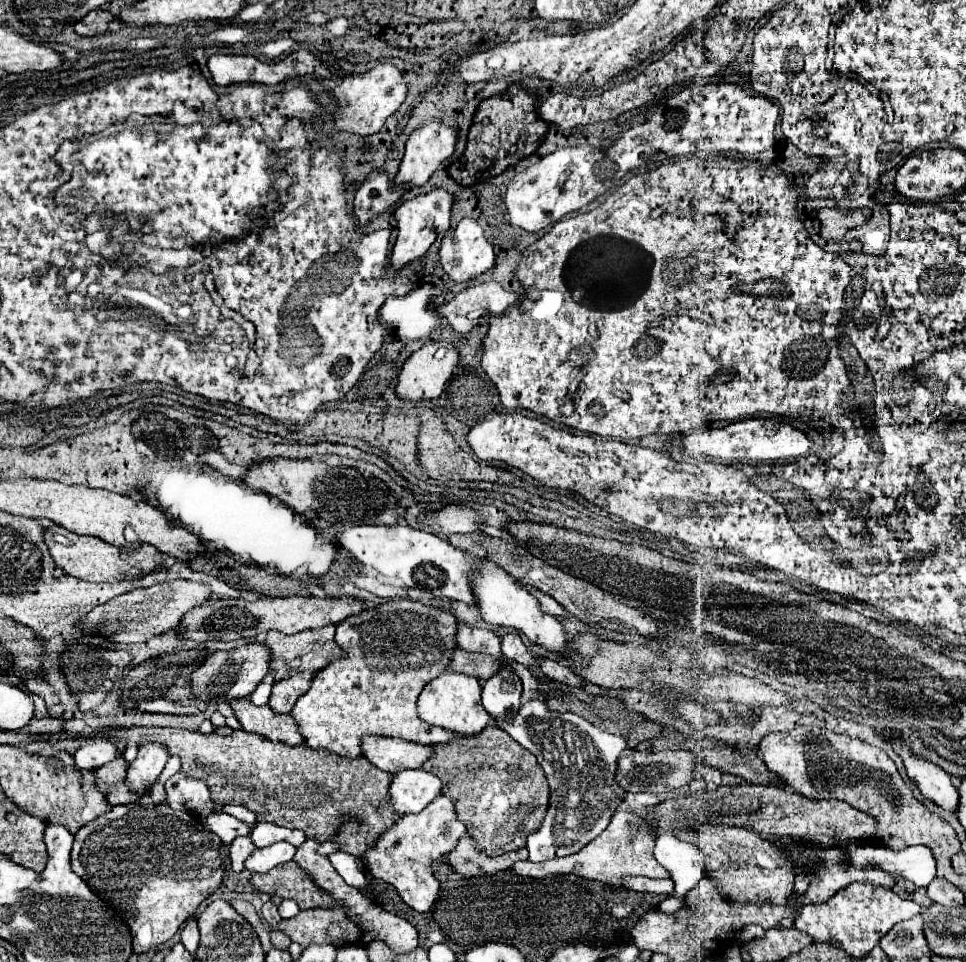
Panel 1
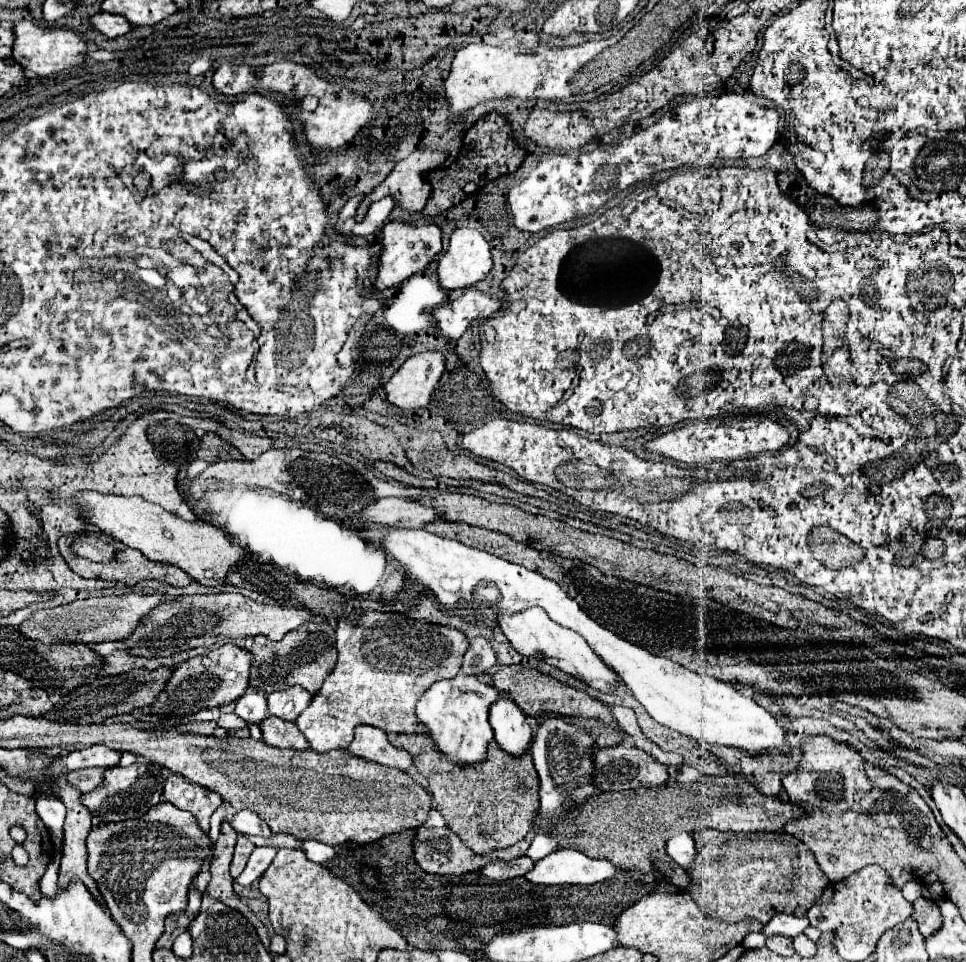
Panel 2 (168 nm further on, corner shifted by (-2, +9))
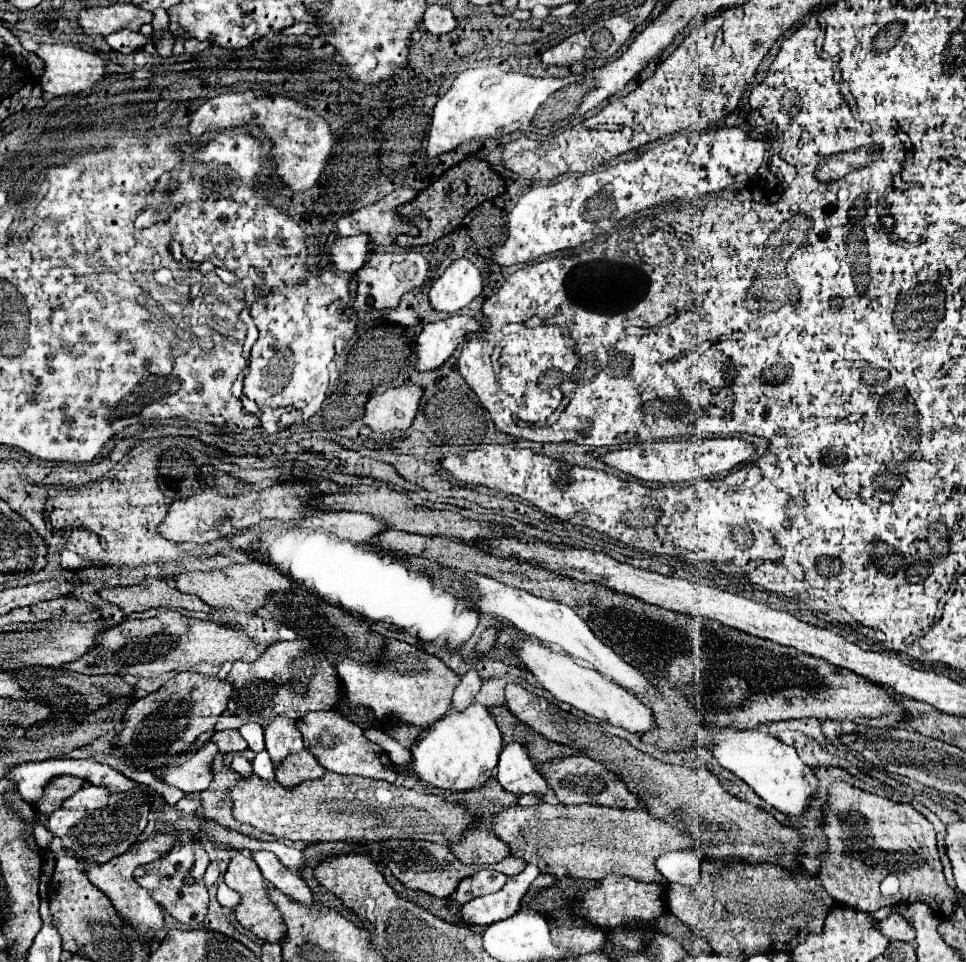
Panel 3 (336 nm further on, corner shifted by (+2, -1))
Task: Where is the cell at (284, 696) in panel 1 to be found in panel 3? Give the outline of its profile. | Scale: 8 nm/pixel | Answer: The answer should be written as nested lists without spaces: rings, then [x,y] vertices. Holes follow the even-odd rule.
[[[277,716],[265,728],[265,748],[267,748],[275,768],[279,768],[281,762],[289,754],[303,750],[301,732],[295,728],[295,720],[291,720],[287,716]]]

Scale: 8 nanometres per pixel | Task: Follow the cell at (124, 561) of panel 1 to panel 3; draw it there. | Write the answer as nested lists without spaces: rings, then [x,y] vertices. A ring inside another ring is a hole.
[[[147,578],[141,586],[103,588],[101,598],[121,606],[121,610],[127,614],[145,612],[151,608],[183,608],[211,614],[211,608],[197,596],[183,594],[159,578]]]

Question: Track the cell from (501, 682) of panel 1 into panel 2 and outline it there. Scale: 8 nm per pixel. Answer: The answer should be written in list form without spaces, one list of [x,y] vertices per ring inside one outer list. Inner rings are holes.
[[[499,692],[499,698],[491,706],[489,722],[495,732],[497,744],[505,752],[509,752],[513,756],[521,756],[523,752],[529,750],[533,730],[527,722],[527,716],[523,714],[523,710],[511,700],[509,692]]]

